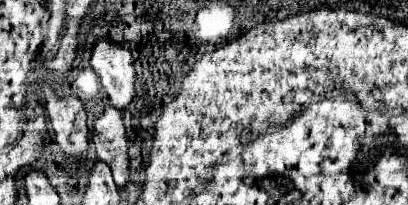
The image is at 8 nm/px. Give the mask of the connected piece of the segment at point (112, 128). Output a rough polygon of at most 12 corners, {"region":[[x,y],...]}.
{"region":[[119,110],[95,122],[97,160],[117,188],[129,182],[127,134]]}

